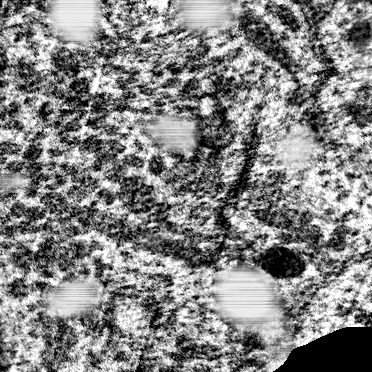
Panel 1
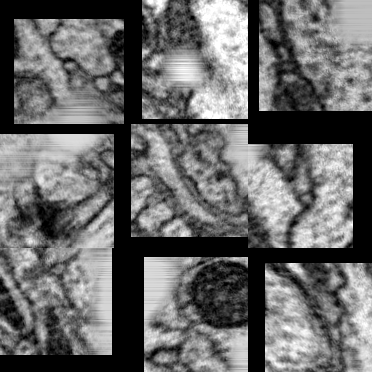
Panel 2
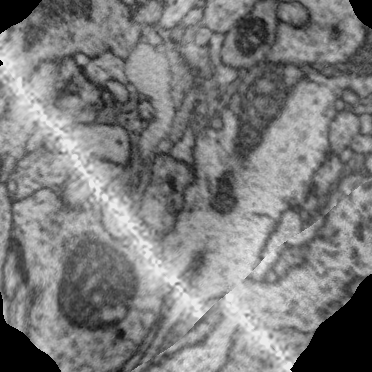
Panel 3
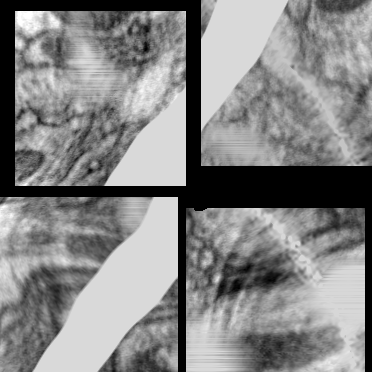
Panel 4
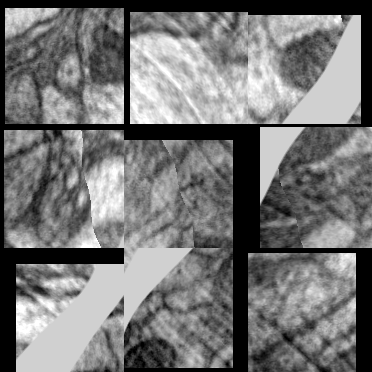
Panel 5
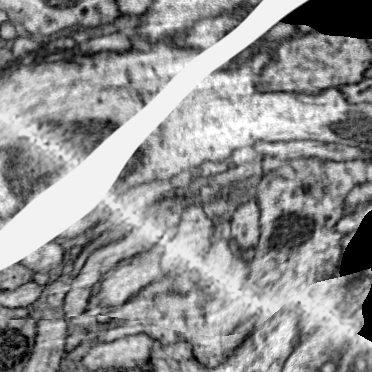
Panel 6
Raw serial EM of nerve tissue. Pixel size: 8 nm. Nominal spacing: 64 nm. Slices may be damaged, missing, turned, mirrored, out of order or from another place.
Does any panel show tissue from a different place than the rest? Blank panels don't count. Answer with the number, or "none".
1

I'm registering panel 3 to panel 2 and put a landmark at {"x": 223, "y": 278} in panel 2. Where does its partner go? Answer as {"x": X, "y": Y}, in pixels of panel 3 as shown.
{"x": 111, "y": 274}

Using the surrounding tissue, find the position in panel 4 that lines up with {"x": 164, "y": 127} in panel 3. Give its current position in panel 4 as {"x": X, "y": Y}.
{"x": 178, "y": 48}

